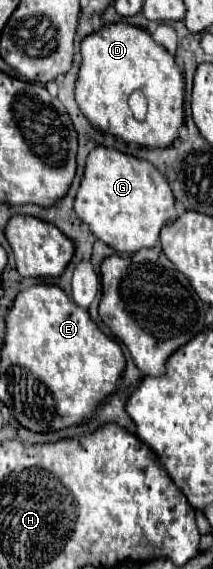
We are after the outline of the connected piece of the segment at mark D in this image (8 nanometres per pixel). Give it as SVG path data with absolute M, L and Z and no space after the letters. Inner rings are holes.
M118 22L118 24L106 24L98 32L88 34L82 44L82 64L76 80L76 102L80 112L100 130L138 146L146 148L166 148L178 138L178 128L184 124L184 78L182 70L174 62L174 56L168 54L168 50L152 40L152 36L138 26ZM140 90L148 100L148 116L146 120L136 120L128 108L128 96Z

